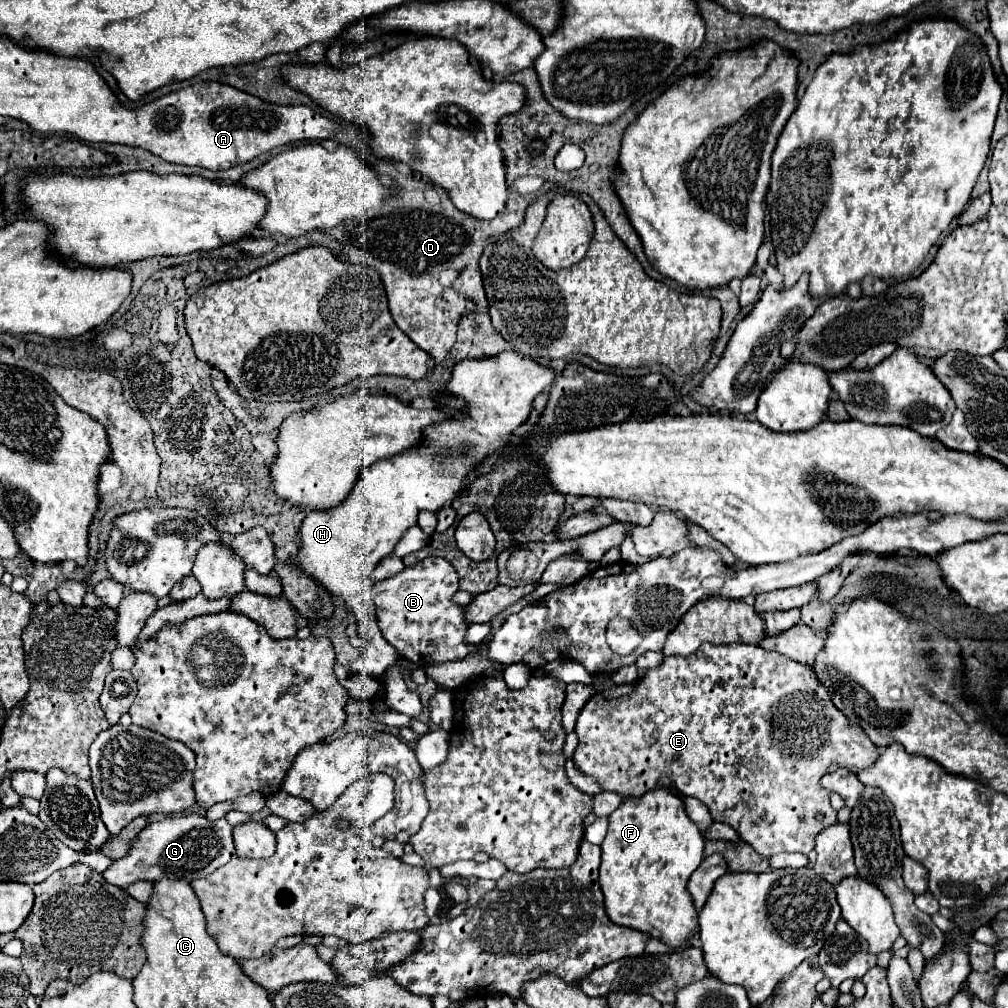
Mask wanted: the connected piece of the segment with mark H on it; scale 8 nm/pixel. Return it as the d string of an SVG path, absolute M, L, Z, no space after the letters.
M505 351L489 359L459 361L445 389L467 401L465 413L469 417L453 417L441 425L433 425L425 429L425 445L421 449L379 461L365 469L353 495L345 499L345 505L333 509L333 513L305 515L299 529L301 547L289 563L315 579L327 593L341 597L353 612L357 633L367 639L367 649L363 657L353 663L351 671L379 677L399 659L399 653L385 641L377 627L375 604L368 594L372 593L368 586L374 583L367 575L393 553L403 533L417 523L421 509L439 511L459 495L463 479L513 437L513 431L529 417L533 399L549 391L553 377L553 369L515 351Z

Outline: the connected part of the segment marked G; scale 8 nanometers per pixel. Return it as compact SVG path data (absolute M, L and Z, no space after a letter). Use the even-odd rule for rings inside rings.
M189 813L189 815L181 815L181 817L165 817L161 821L153 821L149 823L133 841L131 847L127 849L127 855L113 861L111 867L103 873L103 879L111 885L117 885L121 889L133 885L133 881L161 881L163 877L167 879L183 879L183 881L193 881L193 879L203 879L209 873L213 873L217 867L225 865L231 857L235 857L235 847L233 847L233 839L231 839L231 825L225 819L217 819L217 821L209 821L207 817L201 817L197 813Z

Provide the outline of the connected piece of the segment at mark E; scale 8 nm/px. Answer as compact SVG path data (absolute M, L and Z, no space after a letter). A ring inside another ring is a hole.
M703 645L693 657L665 657L663 663L655 669L649 669L643 679L629 685L613 685L593 695L593 699L587 701L587 705L579 713L575 733L579 737L579 745L575 749L573 763L583 775L593 777L603 791L615 791L621 797L641 797L649 789L657 787L659 781L659 785L675 789L681 795L699 799L703 805L707 805L715 821L731 825L739 833L741 841L749 843L763 857L771 857L777 853L803 853L803 855L811 853L817 833L837 823L837 813L829 803L829 793L825 793L825 789L819 787L819 779L825 775L827 767L841 765L855 773L861 769L869 769L879 759L879 747L865 735L865 731L857 723L851 723L835 707L829 689L817 679L811 667L797 665L797 661L783 657L781 653L765 651L759 645L725 645L725 647ZM817 813L823 813L825 819L817 821L815 819Z

